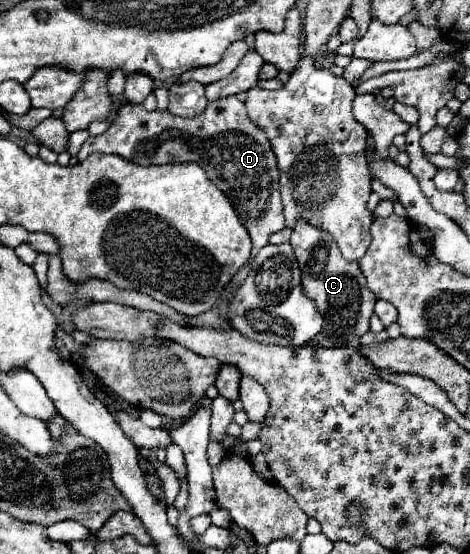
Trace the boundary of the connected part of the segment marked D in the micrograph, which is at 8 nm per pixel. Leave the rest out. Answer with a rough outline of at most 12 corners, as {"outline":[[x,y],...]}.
{"outline":[[236,96],[194,118],[126,102],[92,152],[196,162],[252,256],[284,228],[272,144]]}

